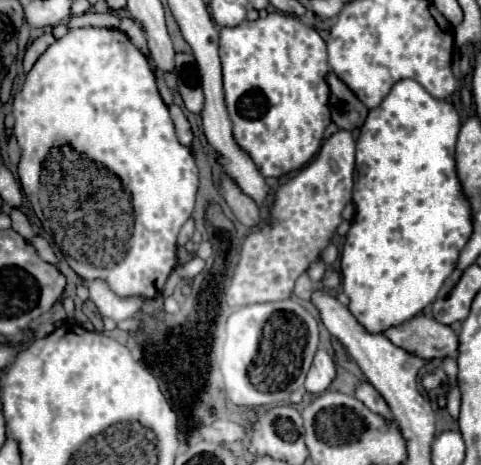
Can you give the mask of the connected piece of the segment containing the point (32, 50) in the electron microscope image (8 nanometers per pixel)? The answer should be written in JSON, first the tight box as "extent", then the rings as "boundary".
{"extent":[23,31,55,73],"boundary":[[[45,31],[41,37],[37,37],[37,39],[27,47],[27,53],[25,53],[25,57],[23,57],[23,71],[25,71],[25,73],[31,71],[33,63],[37,61],[37,57],[39,57],[53,41],[55,41],[55,37],[51,35],[51,31]]]}

